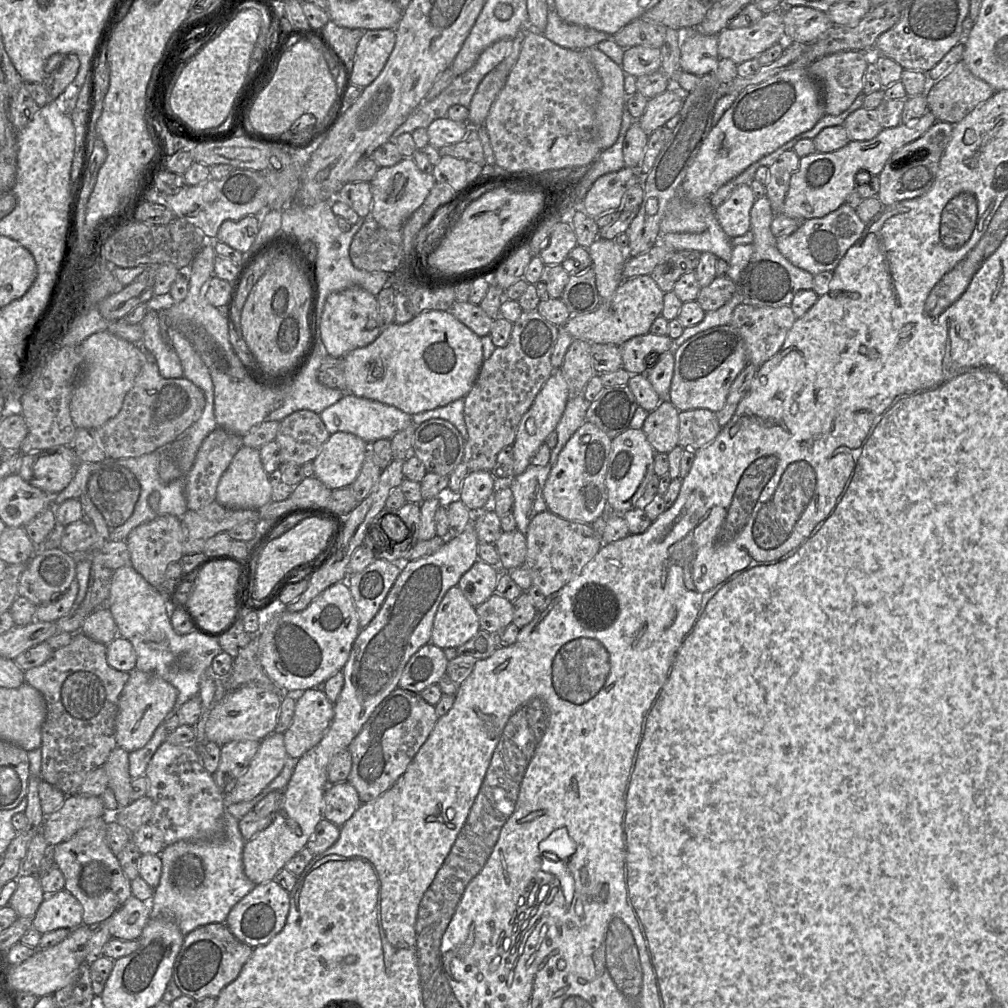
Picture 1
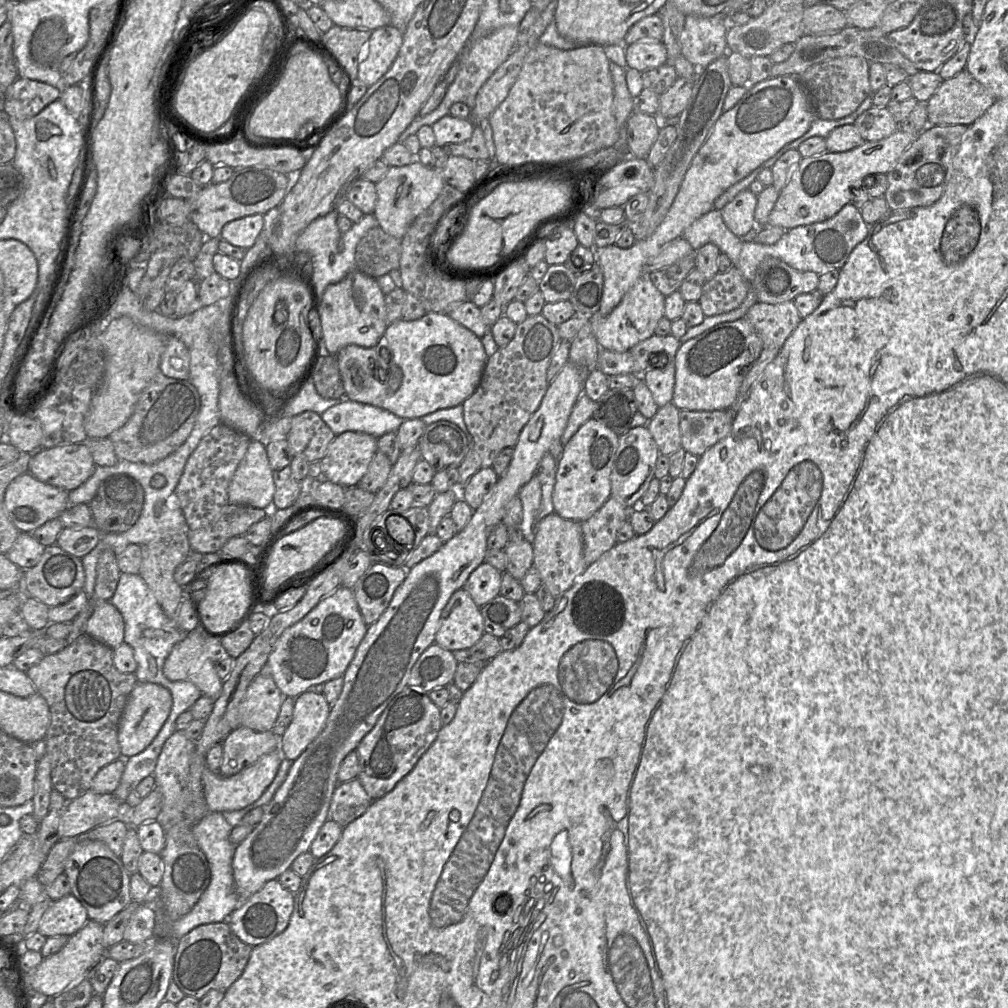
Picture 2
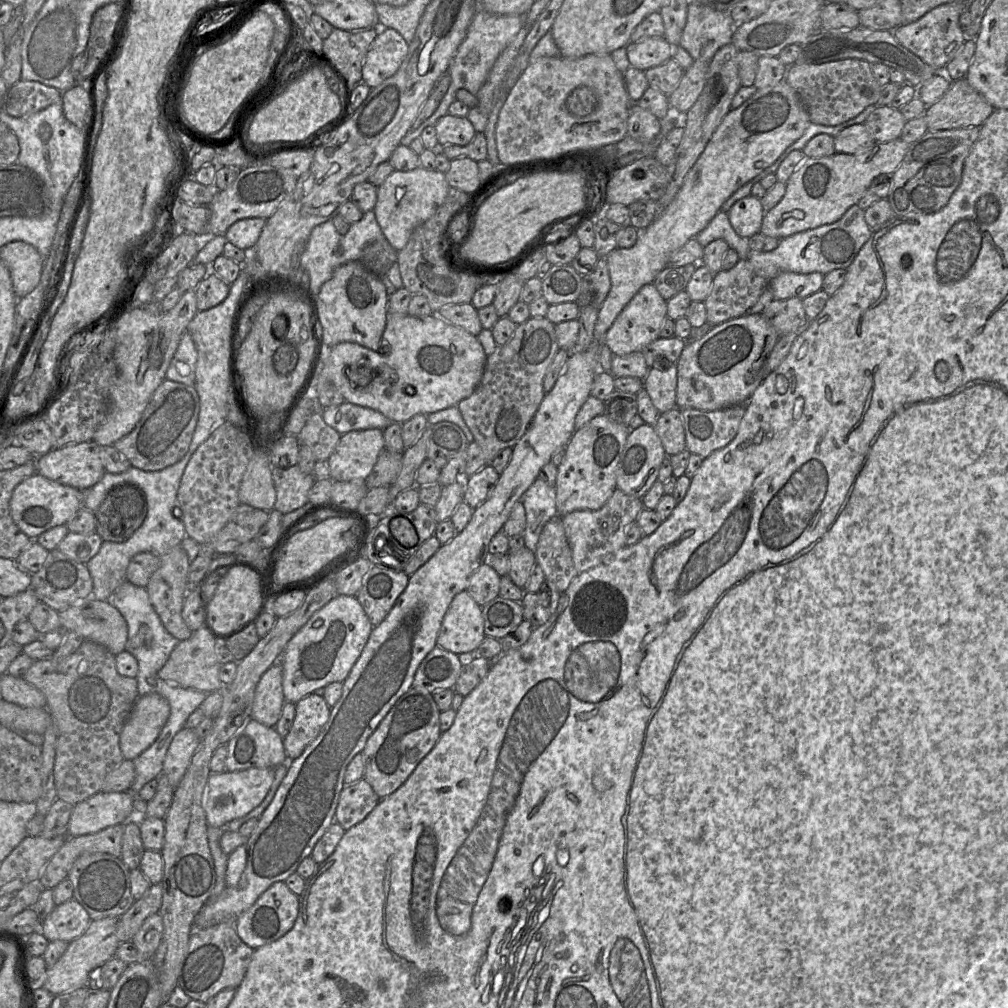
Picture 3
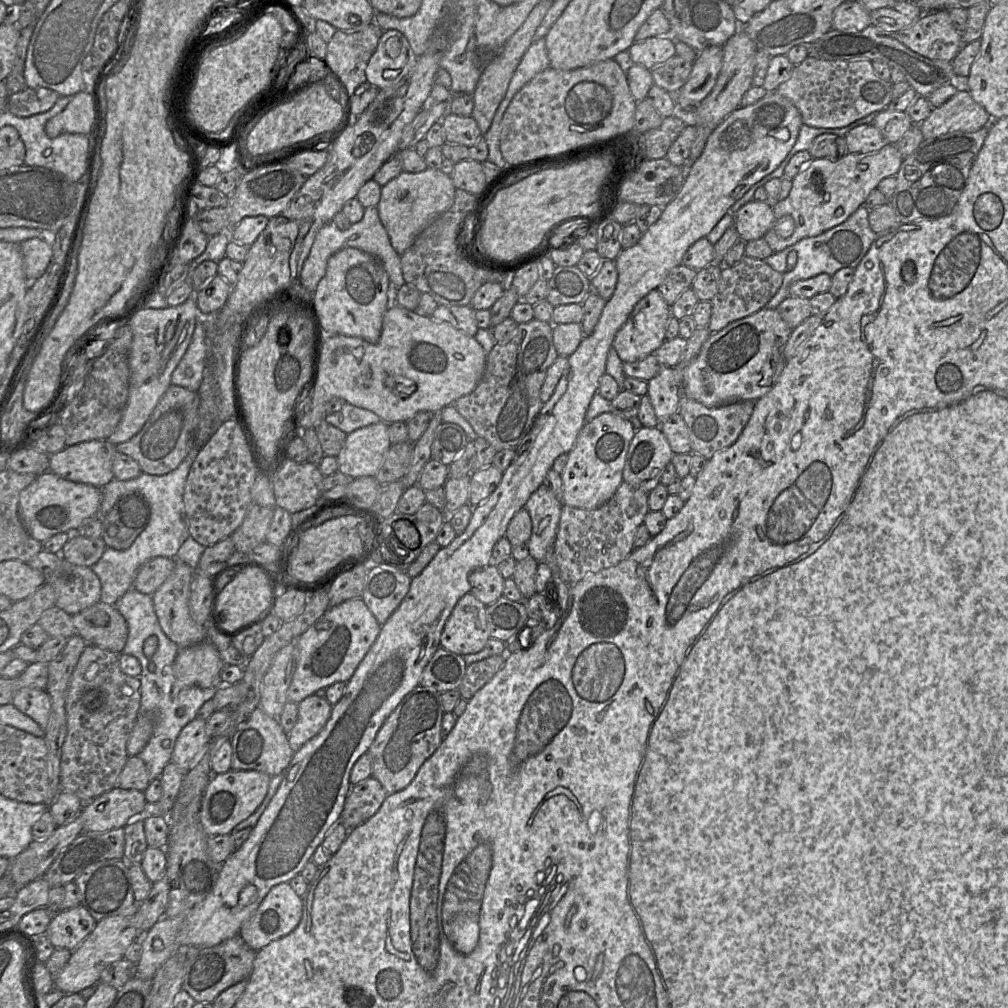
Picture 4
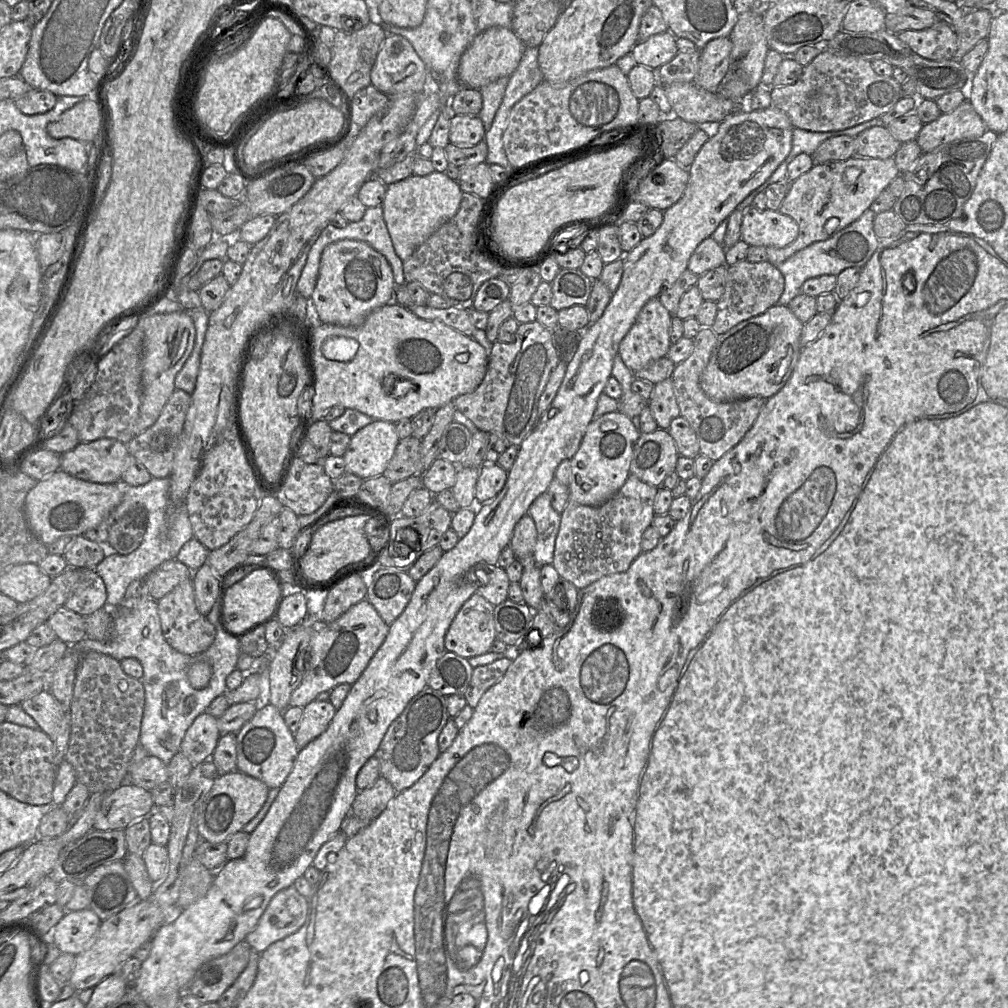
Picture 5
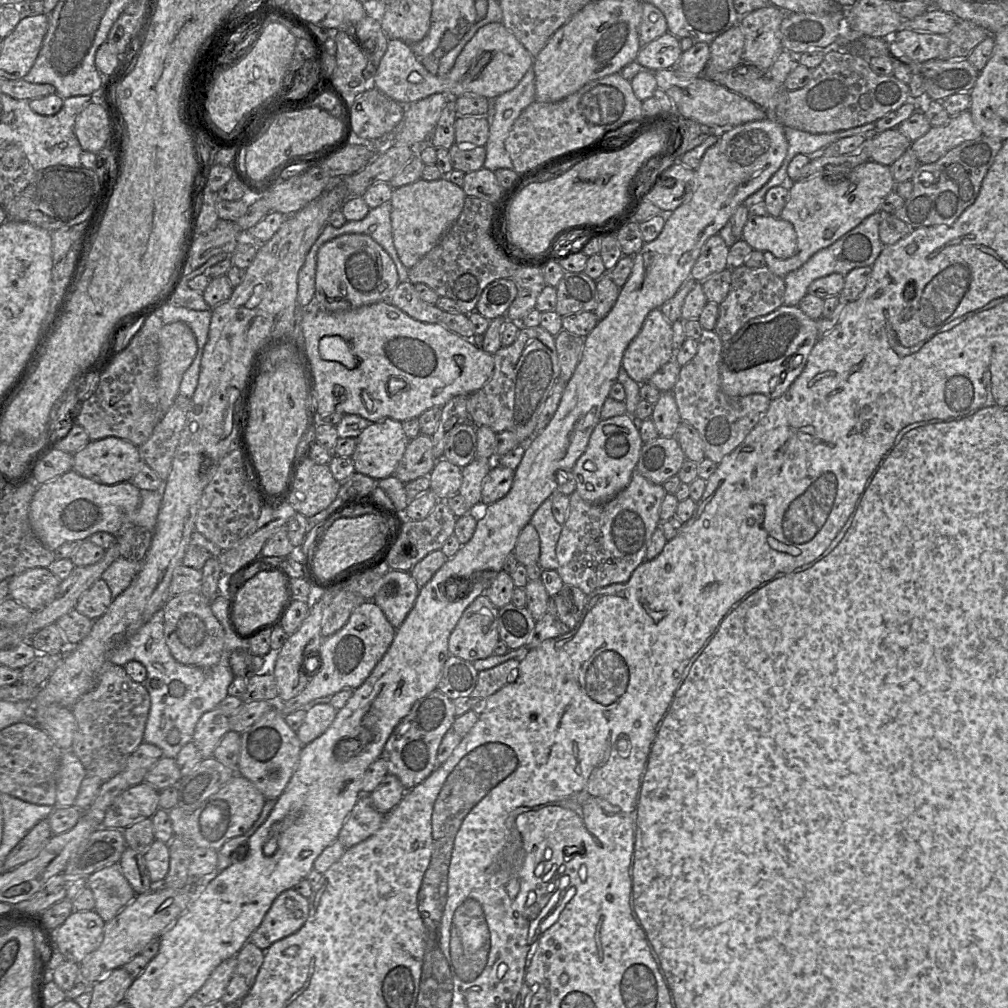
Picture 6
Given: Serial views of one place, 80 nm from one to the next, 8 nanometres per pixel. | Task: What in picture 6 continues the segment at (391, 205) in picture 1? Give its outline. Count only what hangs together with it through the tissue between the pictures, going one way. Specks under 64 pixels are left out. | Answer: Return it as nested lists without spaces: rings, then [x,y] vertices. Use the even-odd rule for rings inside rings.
[[[444,177],[438,180],[418,181],[393,189],[391,204],[391,225],[394,245],[404,266],[409,270],[415,266],[460,216],[466,194],[458,185]]]

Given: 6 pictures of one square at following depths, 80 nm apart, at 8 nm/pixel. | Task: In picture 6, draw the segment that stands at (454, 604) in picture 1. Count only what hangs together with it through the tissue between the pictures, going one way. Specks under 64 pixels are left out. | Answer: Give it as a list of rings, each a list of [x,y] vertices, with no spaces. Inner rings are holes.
[[[481,595],[463,612],[449,637],[448,649],[450,655],[474,662],[494,655],[499,640],[498,609]]]

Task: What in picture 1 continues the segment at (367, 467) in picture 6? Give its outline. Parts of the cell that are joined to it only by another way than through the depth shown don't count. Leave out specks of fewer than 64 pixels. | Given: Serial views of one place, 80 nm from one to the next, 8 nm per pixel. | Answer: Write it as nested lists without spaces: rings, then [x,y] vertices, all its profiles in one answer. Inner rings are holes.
[[[331,434],[312,461],[314,477],[331,490],[350,486],[360,473],[367,450],[368,443],[354,434]]]

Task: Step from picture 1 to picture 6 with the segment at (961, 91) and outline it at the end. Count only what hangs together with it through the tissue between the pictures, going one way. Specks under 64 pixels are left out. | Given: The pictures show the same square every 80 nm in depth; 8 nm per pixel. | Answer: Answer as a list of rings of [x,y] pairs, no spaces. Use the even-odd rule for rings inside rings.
[[[969,110],[960,112],[951,116],[949,121],[941,126],[932,126],[926,134],[912,142],[911,149],[920,164],[929,164],[936,162],[949,150],[958,146],[964,141],[973,140],[982,135],[981,129],[975,124]]]

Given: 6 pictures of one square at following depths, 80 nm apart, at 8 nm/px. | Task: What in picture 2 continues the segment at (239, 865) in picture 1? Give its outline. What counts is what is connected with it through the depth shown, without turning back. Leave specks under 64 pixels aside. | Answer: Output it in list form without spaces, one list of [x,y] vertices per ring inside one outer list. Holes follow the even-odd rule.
[[[221,812],[208,813],[193,827],[193,834],[198,846],[205,854],[210,865],[210,884],[192,910],[173,923],[169,922],[166,918],[165,910],[160,900],[156,900],[154,905],[152,905],[156,914],[154,937],[173,937],[175,940],[181,939],[200,925],[227,921],[231,912],[242,903],[233,876],[232,861],[237,845],[230,842],[232,830],[233,827],[228,823],[224,814]]]

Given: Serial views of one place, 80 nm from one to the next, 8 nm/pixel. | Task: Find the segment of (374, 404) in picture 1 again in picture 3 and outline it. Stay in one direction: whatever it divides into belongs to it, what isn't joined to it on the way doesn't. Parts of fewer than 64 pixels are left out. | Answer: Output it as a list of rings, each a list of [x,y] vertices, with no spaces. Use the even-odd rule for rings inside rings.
[[[345,401],[322,410],[324,422],[343,435],[354,430],[381,429],[392,422],[380,412]]]

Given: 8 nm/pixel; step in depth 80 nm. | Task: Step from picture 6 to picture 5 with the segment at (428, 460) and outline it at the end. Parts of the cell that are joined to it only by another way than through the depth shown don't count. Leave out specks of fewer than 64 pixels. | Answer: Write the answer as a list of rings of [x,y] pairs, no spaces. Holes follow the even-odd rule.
[[[413,436],[401,439],[382,475],[392,484],[415,475],[420,469],[420,450],[421,440]]]

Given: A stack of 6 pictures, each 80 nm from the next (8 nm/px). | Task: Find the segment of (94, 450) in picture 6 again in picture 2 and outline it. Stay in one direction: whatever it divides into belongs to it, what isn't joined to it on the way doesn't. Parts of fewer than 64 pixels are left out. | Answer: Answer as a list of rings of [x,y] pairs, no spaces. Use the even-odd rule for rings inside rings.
[[[85,443],[38,449],[32,453],[28,473],[37,480],[72,491],[87,481],[96,465]]]

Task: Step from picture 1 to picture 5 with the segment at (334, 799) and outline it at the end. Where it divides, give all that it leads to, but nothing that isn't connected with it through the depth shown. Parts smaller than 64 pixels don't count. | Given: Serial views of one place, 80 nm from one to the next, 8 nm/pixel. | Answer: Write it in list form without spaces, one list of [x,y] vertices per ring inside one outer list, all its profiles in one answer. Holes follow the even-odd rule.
[[[381,776],[370,788],[358,791],[350,814],[364,821],[373,821],[385,810],[396,794],[388,780]]]

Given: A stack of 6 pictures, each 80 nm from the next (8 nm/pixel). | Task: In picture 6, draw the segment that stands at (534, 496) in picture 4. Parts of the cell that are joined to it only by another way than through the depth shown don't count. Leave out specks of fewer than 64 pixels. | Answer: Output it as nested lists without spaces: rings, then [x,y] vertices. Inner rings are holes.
[[[552,495],[535,511],[530,523],[535,527],[540,537],[540,557],[538,564],[543,570],[556,570],[558,561],[556,545],[562,531],[552,513]]]

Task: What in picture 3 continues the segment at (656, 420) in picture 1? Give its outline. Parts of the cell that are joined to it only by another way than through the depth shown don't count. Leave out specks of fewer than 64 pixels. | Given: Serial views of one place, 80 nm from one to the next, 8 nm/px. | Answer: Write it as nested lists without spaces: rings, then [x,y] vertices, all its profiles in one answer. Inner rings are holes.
[[[675,407],[667,412],[660,413],[654,428],[667,456],[676,455],[686,449],[681,409]]]

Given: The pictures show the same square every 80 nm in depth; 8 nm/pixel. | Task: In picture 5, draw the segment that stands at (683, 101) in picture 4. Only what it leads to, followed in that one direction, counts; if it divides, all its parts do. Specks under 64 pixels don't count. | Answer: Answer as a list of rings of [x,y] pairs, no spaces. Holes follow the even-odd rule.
[[[729,37],[709,41],[700,50],[695,84],[710,92],[718,92],[719,85],[729,68],[732,42]]]

